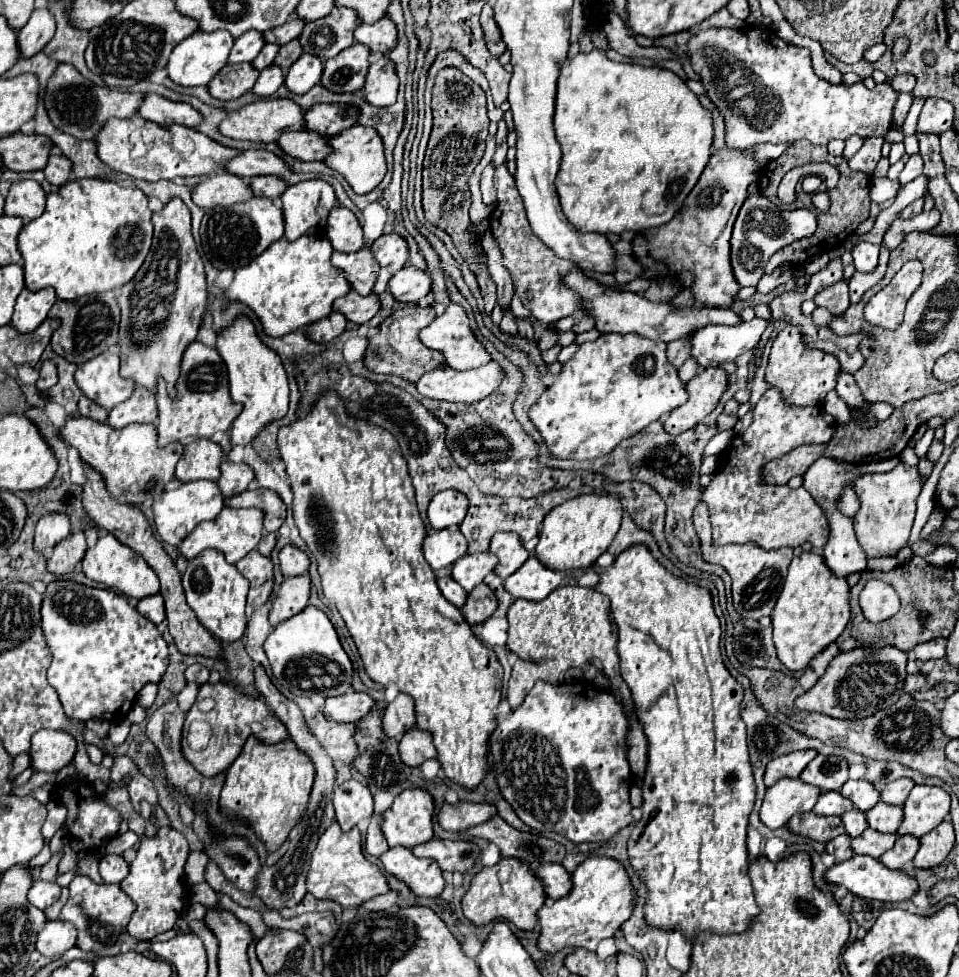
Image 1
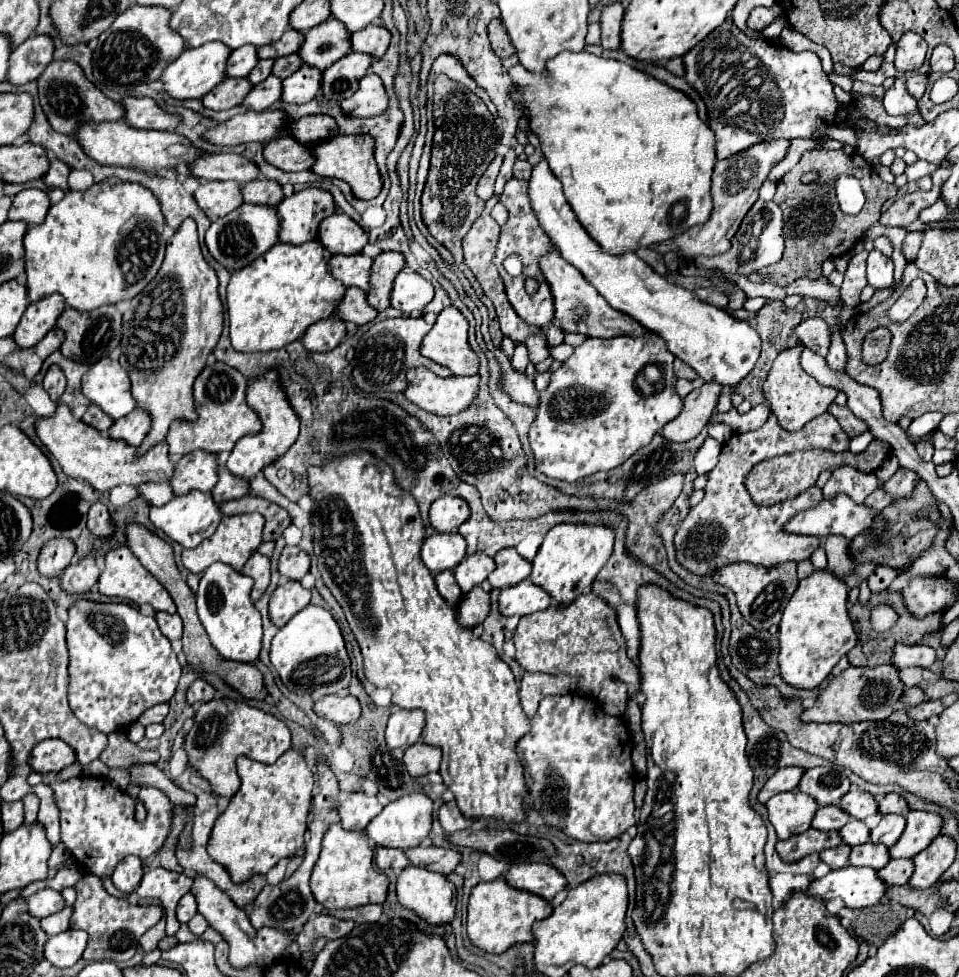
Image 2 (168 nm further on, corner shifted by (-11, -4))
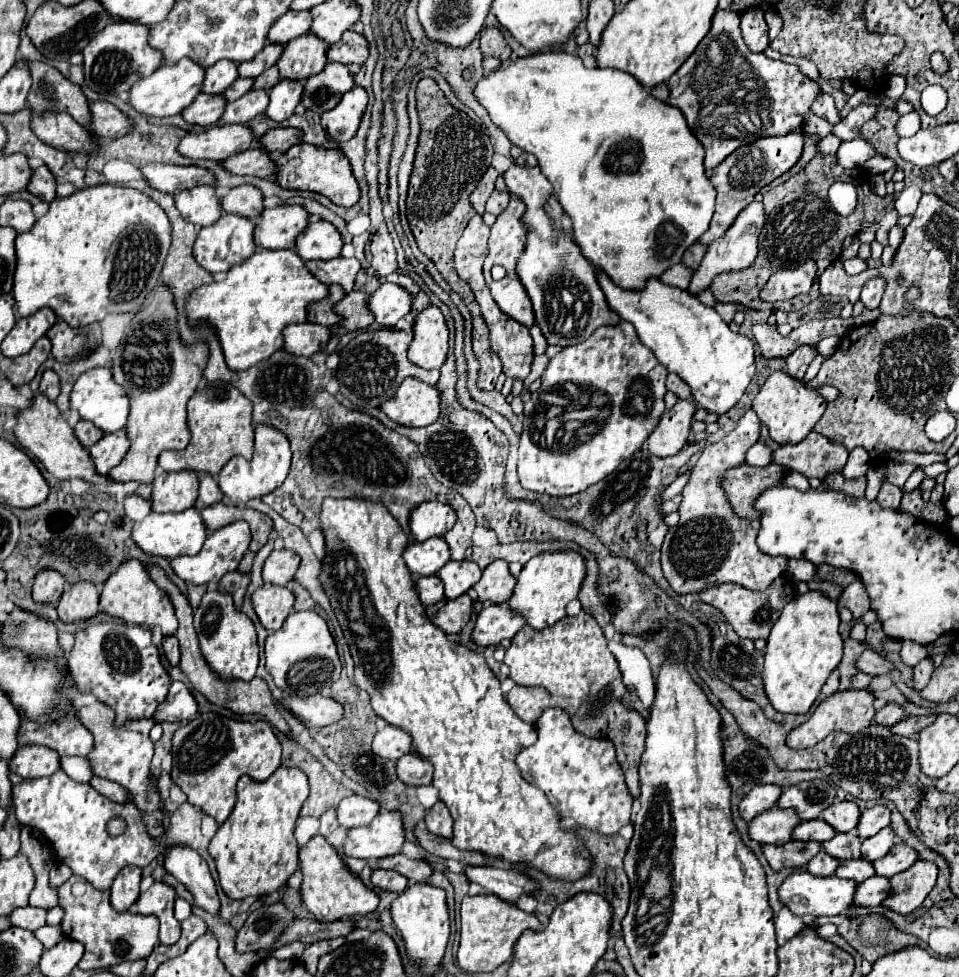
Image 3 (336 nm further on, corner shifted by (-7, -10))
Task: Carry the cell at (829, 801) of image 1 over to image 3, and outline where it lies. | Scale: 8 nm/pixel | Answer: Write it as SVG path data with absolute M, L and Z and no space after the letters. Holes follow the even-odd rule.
M815 819L815 821L801 821L799 827L793 831L793 839L825 843L825 841L833 839L835 833L837 831L829 823L825 823L823 819Z

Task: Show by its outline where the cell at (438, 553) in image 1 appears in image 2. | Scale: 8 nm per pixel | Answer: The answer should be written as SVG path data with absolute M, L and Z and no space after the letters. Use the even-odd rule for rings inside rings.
M457 531L433 533L421 545L421 559L431 573L455 569L465 557L465 539Z

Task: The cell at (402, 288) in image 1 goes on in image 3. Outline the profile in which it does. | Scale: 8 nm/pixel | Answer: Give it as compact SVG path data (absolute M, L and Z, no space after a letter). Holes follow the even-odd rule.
M383 283L369 299L369 309L373 309L377 323L393 327L401 317L405 317L413 307L413 295L395 283Z

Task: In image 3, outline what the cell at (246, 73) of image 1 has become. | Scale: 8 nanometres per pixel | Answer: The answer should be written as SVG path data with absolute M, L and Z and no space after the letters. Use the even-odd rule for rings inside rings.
M201 93L201 95L197 95L195 103L191 103L181 115L189 123L197 123L197 125L207 127L207 125L213 125L215 121L221 119L225 107L227 107L227 99L223 93L217 93L217 95Z

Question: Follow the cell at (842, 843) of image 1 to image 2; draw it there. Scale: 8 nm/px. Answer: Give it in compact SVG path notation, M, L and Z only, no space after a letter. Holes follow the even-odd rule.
M841 843L837 845L835 849L825 849L819 853L821 861L825 861L831 869L841 869L841 867L847 867L849 865L849 853L851 853L851 847Z

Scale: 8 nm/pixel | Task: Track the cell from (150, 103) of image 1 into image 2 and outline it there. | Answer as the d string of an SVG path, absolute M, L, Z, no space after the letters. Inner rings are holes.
M125 97L121 105L125 109L125 121L135 129L171 131L179 125L179 119L175 115L165 113L149 97Z

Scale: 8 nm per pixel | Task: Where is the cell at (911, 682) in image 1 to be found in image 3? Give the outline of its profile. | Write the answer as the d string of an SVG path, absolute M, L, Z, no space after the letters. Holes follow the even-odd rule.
M887 703L883 709L877 711L875 721L877 721L879 725L891 727L891 725L899 723L903 717L905 717L905 709L903 709L901 705L897 705L897 703Z

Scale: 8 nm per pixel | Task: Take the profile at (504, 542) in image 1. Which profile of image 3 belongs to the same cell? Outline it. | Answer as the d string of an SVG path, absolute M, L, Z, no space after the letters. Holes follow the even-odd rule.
M499 559L493 561L485 571L479 583L475 585L479 601L493 601L493 603L505 603L513 595L513 589L517 585L517 579L509 571L509 563Z

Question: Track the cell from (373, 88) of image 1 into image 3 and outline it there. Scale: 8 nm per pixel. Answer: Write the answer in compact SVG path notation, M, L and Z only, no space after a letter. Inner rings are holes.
M353 87L349 93L345 93L335 109L321 115L321 125L325 127L329 139L335 143L349 141L359 129L365 107L367 91L363 87Z

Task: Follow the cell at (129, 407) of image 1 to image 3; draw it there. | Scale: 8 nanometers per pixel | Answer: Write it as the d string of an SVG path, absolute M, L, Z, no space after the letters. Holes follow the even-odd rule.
M125 429L103 435L103 439L89 449L89 453L95 461L97 473L107 475L125 457L125 453L129 451L129 445L131 445L131 441L129 441Z

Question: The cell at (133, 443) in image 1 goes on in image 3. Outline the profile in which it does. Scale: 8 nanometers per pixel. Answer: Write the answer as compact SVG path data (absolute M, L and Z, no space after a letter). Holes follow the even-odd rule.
M45 395L35 397L33 405L25 411L19 411L19 423L15 425L15 437L19 439L19 443L31 451L43 465L45 469L61 479L61 481L69 481L69 479L85 479L93 485L107 485L107 483L115 483L109 475L99 475L95 471L95 463L89 455L89 451L75 439L73 429L67 425L67 421L61 417L57 405L53 401L49 401Z

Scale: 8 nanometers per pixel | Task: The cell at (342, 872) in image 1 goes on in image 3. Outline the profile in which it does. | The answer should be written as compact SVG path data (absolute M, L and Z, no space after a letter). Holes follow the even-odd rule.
M315 835L299 851L299 861L303 869L303 883L301 883L303 901L317 921L337 921L343 917L361 917L377 909L379 905L377 891L367 887L361 881L361 877L345 865L345 859L337 853L333 845L325 841L323 835Z

